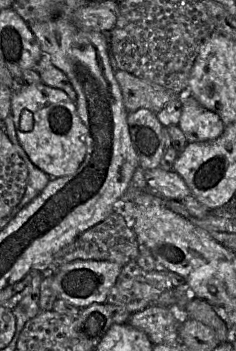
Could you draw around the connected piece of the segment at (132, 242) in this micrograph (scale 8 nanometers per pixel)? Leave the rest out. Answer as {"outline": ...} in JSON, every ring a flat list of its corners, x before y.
{"outline":[[113,212,104,220,89,228,72,243,59,250,47,266,47,273,56,273,63,265,75,260,97,260,115,262,121,266,135,261,139,252,139,242,133,228,120,212]]}

